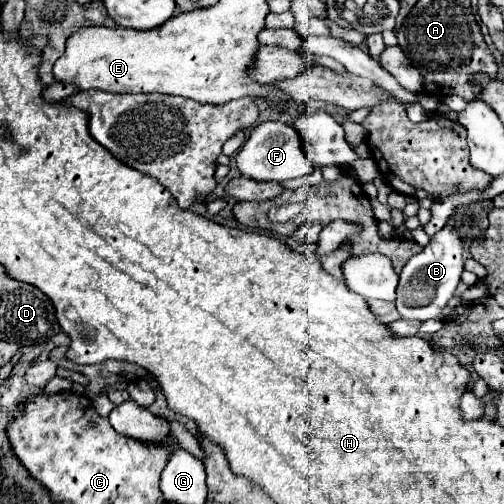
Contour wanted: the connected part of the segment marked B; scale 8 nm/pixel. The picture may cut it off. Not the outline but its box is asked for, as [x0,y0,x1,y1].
[396,224,466,320]

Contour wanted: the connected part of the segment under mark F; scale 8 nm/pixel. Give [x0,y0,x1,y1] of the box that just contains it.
[236,122,316,182]

